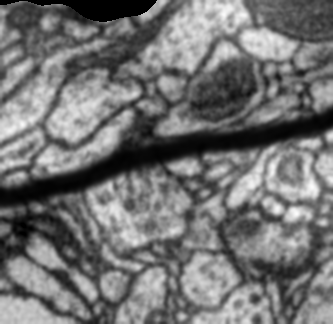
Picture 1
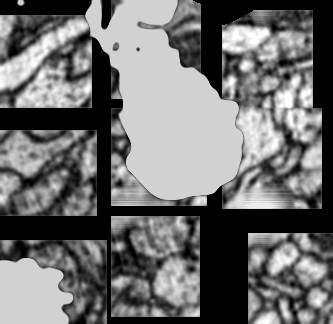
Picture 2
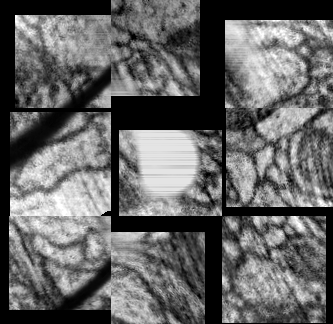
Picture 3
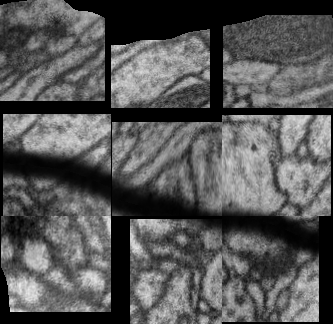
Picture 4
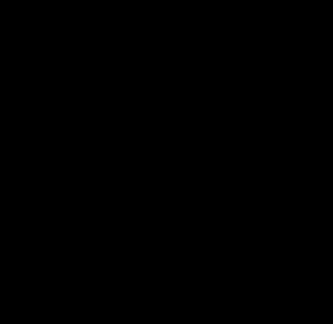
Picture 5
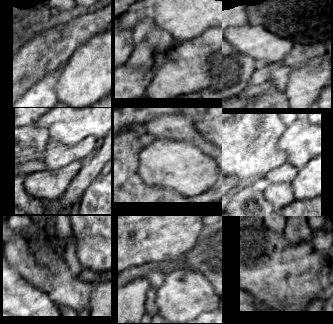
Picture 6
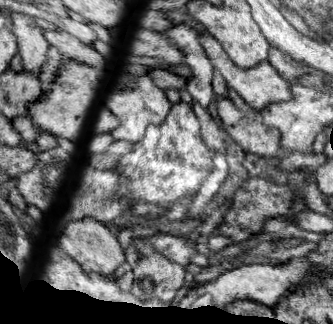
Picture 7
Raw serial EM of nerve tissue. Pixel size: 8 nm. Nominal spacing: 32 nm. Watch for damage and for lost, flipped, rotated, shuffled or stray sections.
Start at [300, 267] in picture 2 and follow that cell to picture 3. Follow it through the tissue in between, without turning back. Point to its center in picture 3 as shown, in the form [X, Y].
[253, 241]

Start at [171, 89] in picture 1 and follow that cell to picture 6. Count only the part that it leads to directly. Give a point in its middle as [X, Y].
[161, 38]

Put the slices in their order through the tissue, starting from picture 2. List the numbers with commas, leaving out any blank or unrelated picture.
2, 7, 4, 1, 3, 6

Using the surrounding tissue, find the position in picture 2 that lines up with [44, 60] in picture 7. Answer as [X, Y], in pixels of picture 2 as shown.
[275, 104]

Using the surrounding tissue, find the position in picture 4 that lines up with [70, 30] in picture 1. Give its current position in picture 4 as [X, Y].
[49, 48]

